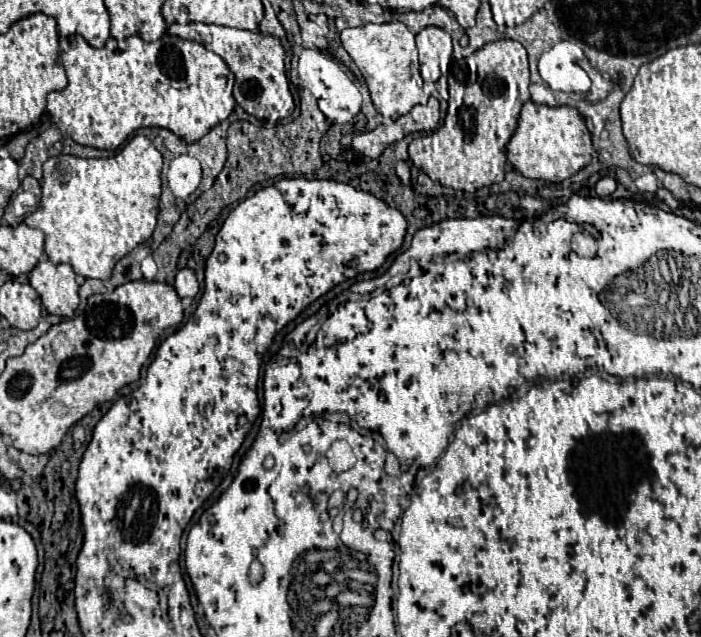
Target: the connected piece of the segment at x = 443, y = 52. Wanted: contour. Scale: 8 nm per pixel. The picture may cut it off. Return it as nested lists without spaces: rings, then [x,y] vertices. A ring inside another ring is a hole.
[[[427,26],[417,34],[417,50],[421,62],[421,76],[425,82],[441,78],[441,64],[451,58],[451,36],[437,26]]]

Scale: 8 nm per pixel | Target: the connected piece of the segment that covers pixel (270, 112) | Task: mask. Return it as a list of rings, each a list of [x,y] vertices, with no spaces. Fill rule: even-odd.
[[[171,24],[167,32],[183,40],[195,40],[227,62],[229,70],[235,74],[233,98],[247,114],[265,122],[277,122],[293,114],[295,102],[289,92],[289,82],[285,74],[285,50],[279,38],[217,24]]]

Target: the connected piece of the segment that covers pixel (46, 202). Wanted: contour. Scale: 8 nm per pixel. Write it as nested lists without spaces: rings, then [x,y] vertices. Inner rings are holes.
[[[133,136],[121,152],[111,158],[77,158],[59,154],[43,164],[41,210],[25,218],[25,224],[45,234],[45,254],[55,264],[69,264],[75,274],[85,278],[109,278],[115,264],[137,244],[151,238],[157,224],[161,194],[163,157],[145,136]]]

